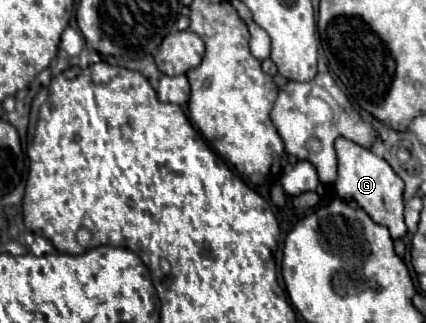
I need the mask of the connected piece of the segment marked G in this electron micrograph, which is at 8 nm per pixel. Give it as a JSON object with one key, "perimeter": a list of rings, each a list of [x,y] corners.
{"perimeter":[[[344,137],[336,141],[336,155],[338,155],[338,177],[334,191],[336,195],[346,201],[354,209],[362,209],[374,223],[386,225],[390,231],[390,237],[404,239],[406,237],[406,223],[404,223],[404,201],[402,191],[404,183],[402,179],[392,171],[392,167],[378,155],[374,155],[370,149],[364,149]]]}

